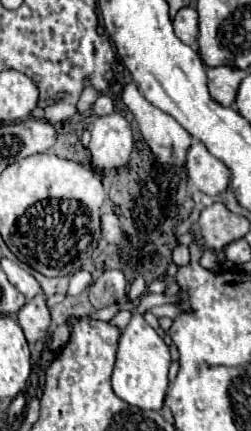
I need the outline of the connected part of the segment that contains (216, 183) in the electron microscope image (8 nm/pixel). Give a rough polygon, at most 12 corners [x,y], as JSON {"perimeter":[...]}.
{"perimeter":[[201,142],[187,154],[187,176],[207,196],[229,186],[229,168]]}

